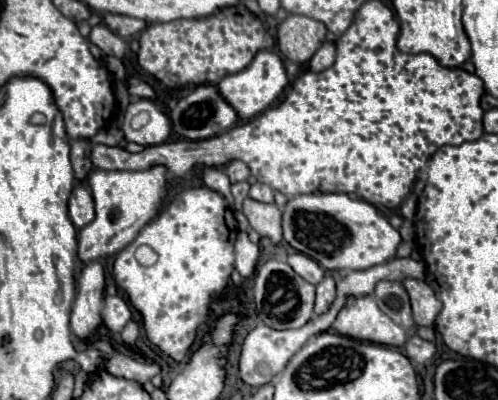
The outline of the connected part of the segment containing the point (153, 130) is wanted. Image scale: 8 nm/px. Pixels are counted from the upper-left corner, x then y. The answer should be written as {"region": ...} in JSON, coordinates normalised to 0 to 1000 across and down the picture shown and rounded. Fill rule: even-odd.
{"region":[[[277,250],[257,265],[253,290],[249,290],[249,310],[245,310],[245,330],[257,355],[273,355],[285,365],[313,365],[313,360],[333,355],[345,325],[341,325],[337,290],[329,280],[321,280],[313,270],[313,260],[305,260],[301,250]],[[285,275],[293,275],[301,285],[301,305],[293,315],[285,315],[281,325],[265,325],[261,300],[265,300],[265,290],[273,290]]]}

